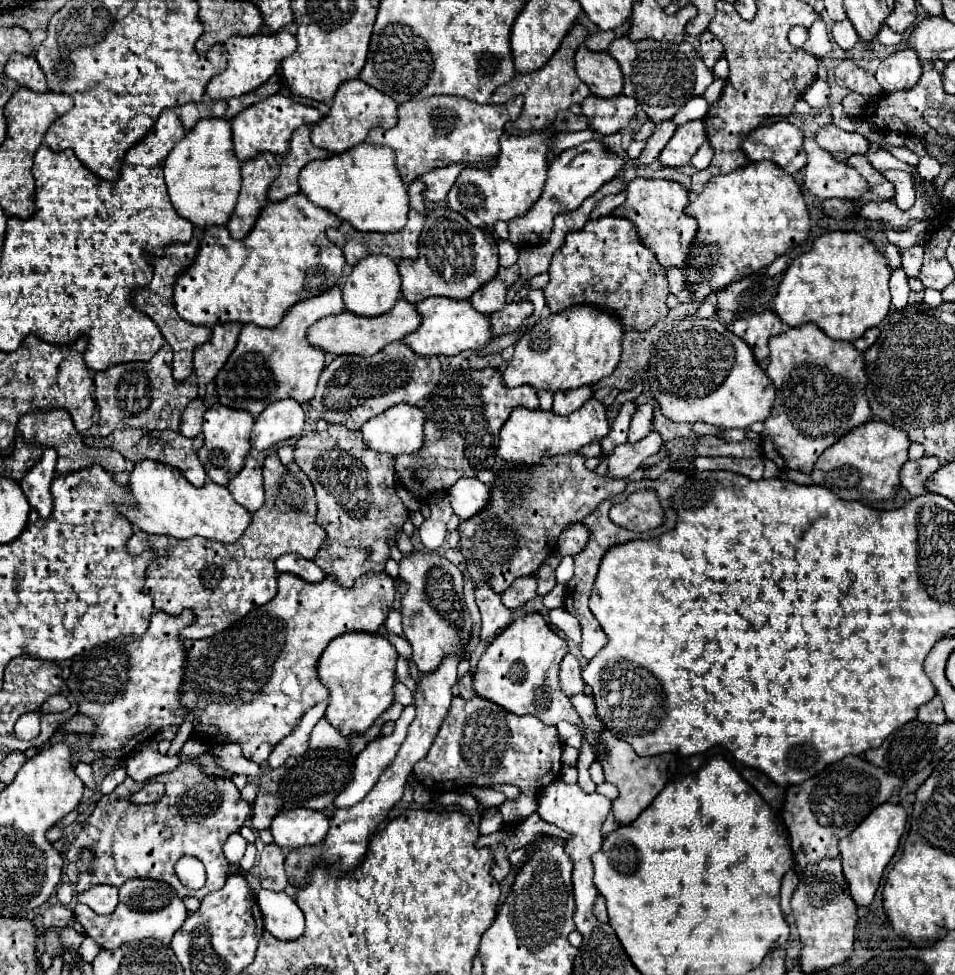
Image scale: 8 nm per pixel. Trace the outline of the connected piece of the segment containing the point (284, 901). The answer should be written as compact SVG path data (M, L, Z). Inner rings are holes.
M261 890L257 894L257 906L263 914L263 924L269 934L279 940L295 940L305 930L305 918L293 898L285 892Z

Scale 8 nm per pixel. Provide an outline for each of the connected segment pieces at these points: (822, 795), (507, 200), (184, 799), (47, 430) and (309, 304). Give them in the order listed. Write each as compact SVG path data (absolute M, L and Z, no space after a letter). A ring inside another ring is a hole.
M847 756L823 768L807 782L789 786L783 806L783 820L789 830L797 870L803 870L807 864L815 864L823 858L839 856L839 840L851 834L871 810L875 810L879 804L889 802L889 798L901 786L901 778L879 770L877 766L871 766L865 756ZM819 814L831 814L831 826L821 826Z
M505 132L501 136L501 154L497 158L495 168L463 170L447 196L449 208L463 214L473 226L479 228L491 226L497 220L509 222L511 218L523 216L539 200L543 192L543 184L547 178L545 154L551 142L553 134L549 132L531 132L527 136L511 136Z
M193 760L183 762L173 772L159 774L153 780L165 784L165 794L155 804L137 806L129 802L131 794L145 786L145 782L135 782L131 778L97 802L93 814L87 818L81 834L67 852L67 860L79 866L81 880L75 886L77 892L99 884L119 888L133 878L151 878L173 886L179 898L193 896L201 900L209 892L225 886L229 862L223 856L223 844L233 832L239 832L239 828L249 818L253 804L245 800L241 804L239 788L231 778L207 776ZM85 848L95 856L91 872L81 862L81 852ZM181 856L195 856L207 868L207 884L201 890L189 890L177 880L173 868Z
M47 410L47 412L35 412L35 414L25 414L21 420L19 420L19 434L25 438L25 440L33 440L35 444L43 446L43 448L55 448L57 450L57 474L69 474L69 472L75 472L75 470L83 470L87 466L103 466L103 470L111 472L111 474L121 474L125 472L125 458L119 454L119 452L113 452L111 460L107 460L107 450L101 454L101 452L95 452L91 450L89 446L83 444L83 438L77 434L75 426L73 426L73 420L69 416L67 410Z
M333 286L321 296L295 304L285 314L283 322L275 328L259 328L255 324L245 324L235 350L231 352L229 360L215 378L219 404L233 410L247 410L253 416L259 416L271 402L283 398L293 398L299 404L307 404L313 398L311 394L315 394L317 380L325 366L325 354L313 348L305 338L307 328L323 316L339 314L343 310L345 304L341 298L341 288Z

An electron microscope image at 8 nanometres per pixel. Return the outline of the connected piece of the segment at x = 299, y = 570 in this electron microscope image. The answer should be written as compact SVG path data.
M283 554L277 562L275 562L275 568L277 572L289 572L289 574L295 574L299 578L303 578L305 582L321 582L325 578L323 570L313 562L313 560L307 560L307 558L301 558L297 554Z

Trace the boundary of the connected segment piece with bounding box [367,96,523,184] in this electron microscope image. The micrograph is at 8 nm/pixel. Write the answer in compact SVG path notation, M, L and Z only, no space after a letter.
M431 96L399 104L397 126L383 130L373 128L367 136L369 144L389 146L397 156L397 170L405 184L421 178L425 172L459 162L489 162L499 154L499 136L509 120L519 118L523 96L507 104L477 104L459 96Z

